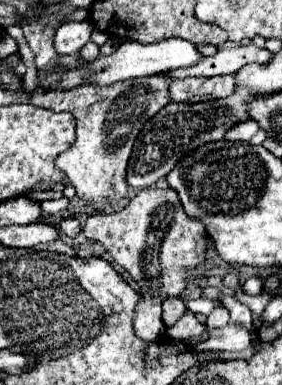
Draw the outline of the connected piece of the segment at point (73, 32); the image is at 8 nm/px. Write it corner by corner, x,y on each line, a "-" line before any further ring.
80,21
80,23
64,23
58,27
56,35
54,35
54,49
60,55
72,55
78,53
92,35
92,25
88,21

